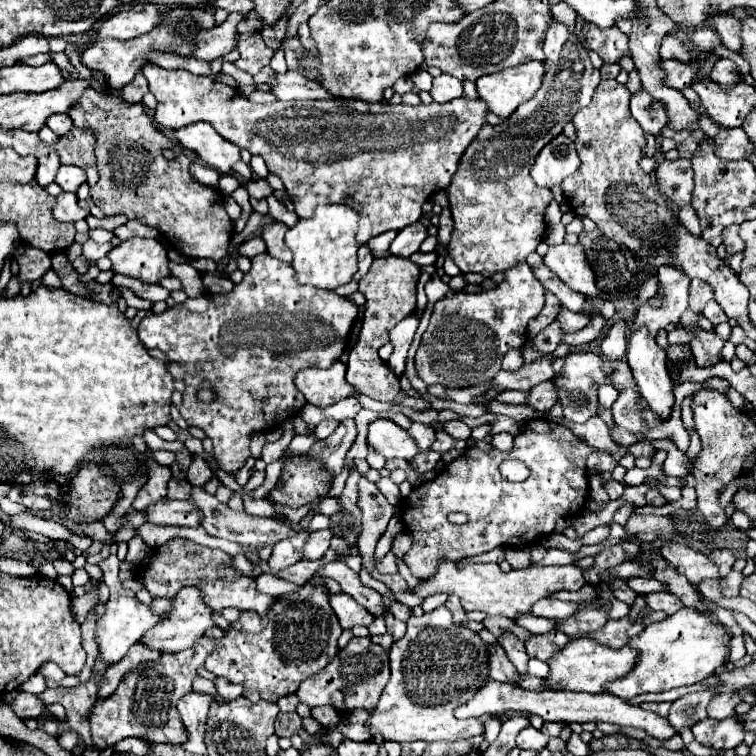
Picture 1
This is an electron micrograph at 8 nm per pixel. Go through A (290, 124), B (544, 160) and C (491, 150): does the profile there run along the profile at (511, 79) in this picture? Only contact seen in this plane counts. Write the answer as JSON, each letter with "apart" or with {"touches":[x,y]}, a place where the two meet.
{"A":{"touches":[484,103]},"B":"apart","C":{"touches":[532,96]}}

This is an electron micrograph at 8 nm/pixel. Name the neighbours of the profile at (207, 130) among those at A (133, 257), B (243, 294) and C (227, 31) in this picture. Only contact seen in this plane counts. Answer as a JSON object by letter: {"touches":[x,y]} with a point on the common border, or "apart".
{"A":"apart","B":"apart","C":"apart"}

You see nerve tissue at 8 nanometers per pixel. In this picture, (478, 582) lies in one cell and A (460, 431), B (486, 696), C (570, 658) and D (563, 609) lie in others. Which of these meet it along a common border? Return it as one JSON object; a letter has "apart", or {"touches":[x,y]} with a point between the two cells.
{"A":"apart","B":"apart","C":"apart","D":{"touches":[537,601]}}

